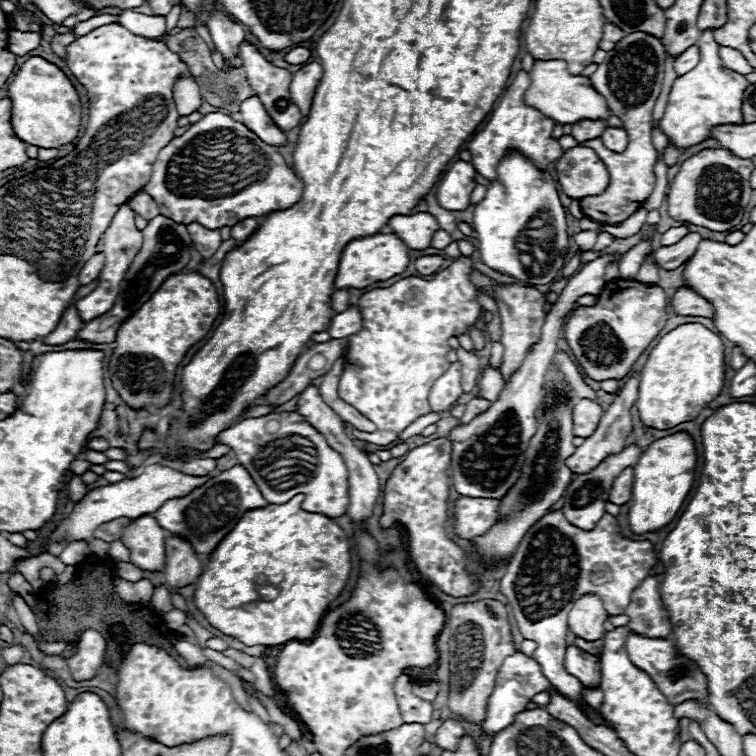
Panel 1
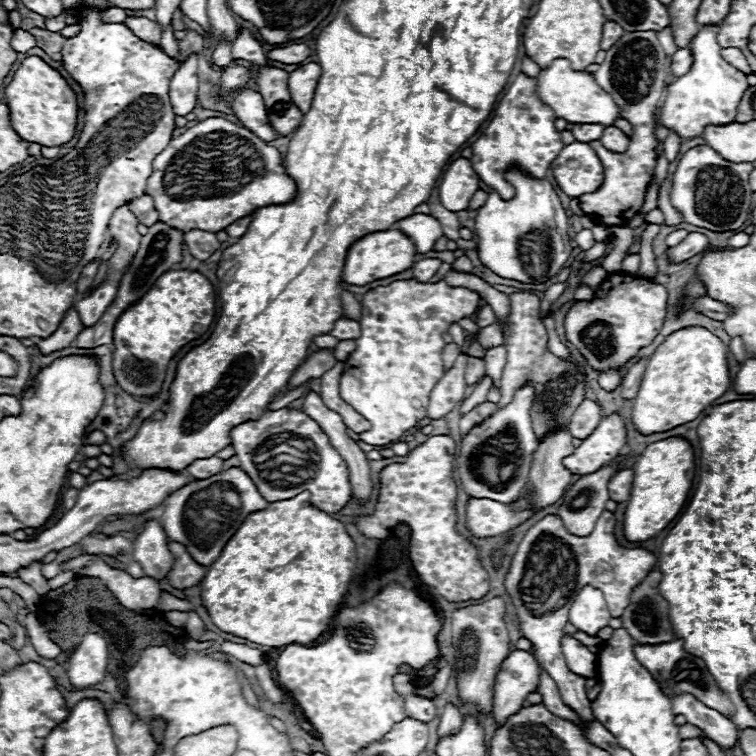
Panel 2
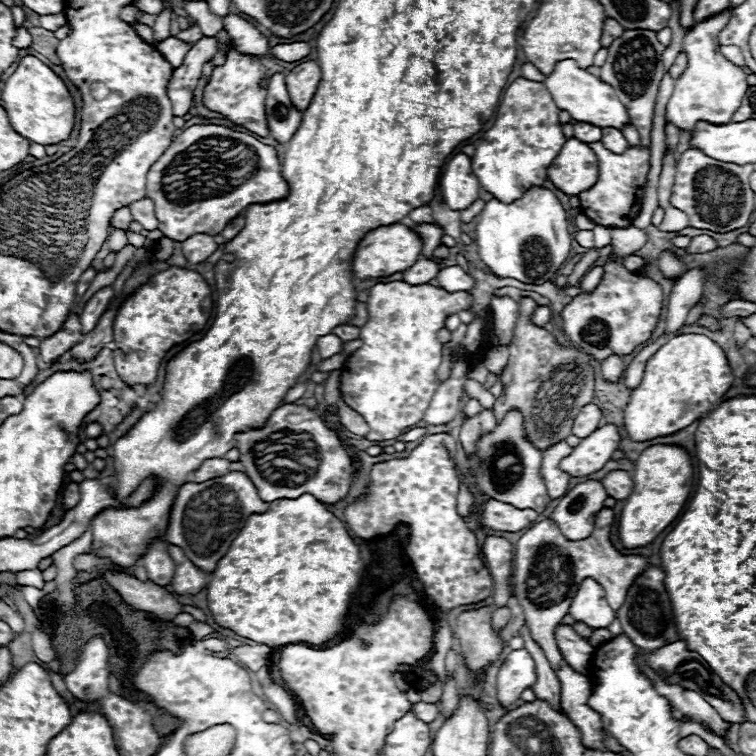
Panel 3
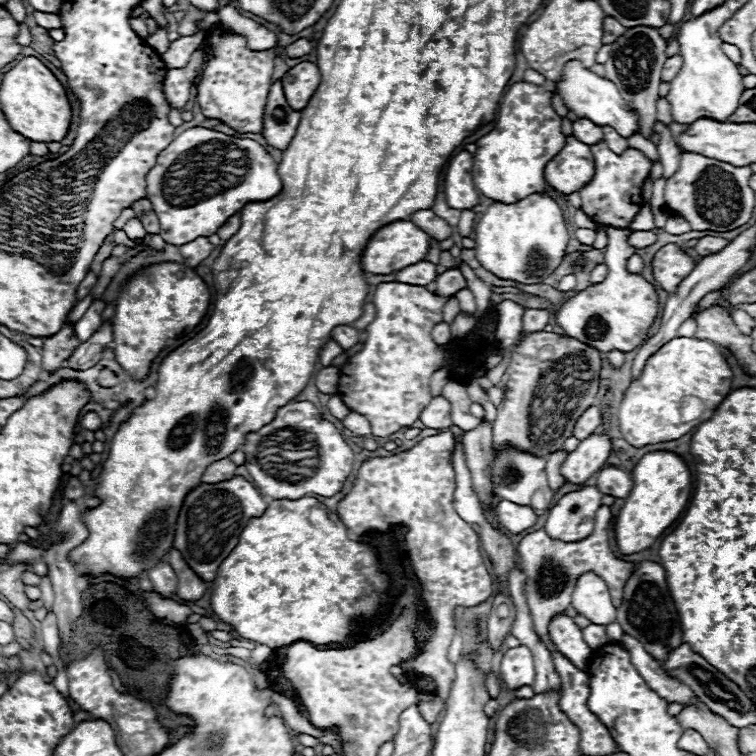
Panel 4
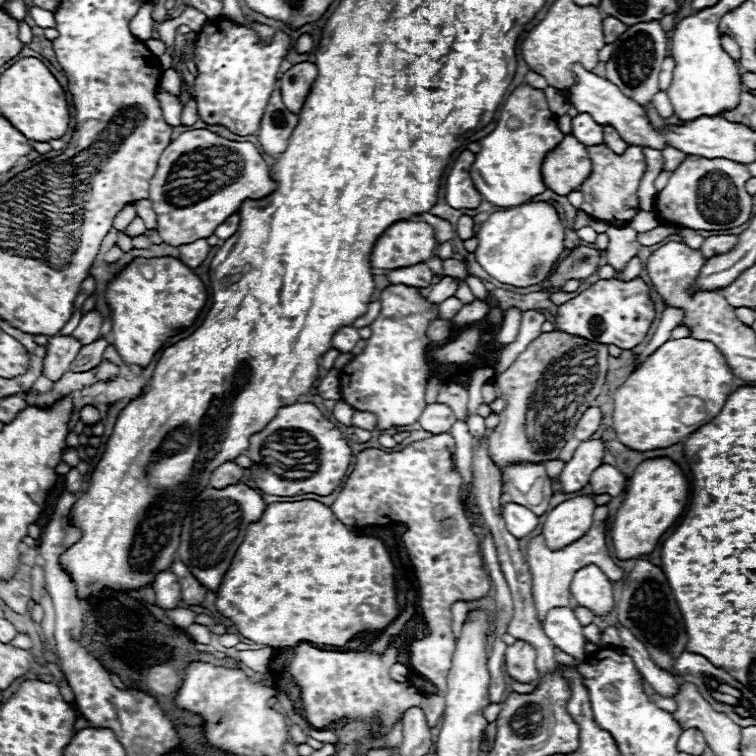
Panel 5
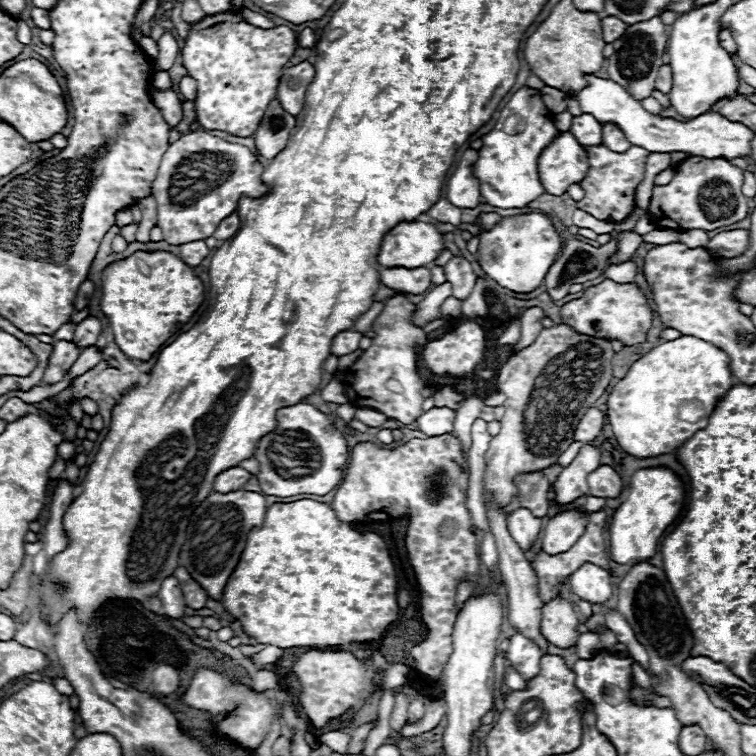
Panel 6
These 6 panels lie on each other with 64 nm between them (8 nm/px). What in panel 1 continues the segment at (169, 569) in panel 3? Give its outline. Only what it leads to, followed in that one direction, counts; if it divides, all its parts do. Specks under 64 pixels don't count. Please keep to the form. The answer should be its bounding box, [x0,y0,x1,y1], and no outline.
[120,514,166,572]

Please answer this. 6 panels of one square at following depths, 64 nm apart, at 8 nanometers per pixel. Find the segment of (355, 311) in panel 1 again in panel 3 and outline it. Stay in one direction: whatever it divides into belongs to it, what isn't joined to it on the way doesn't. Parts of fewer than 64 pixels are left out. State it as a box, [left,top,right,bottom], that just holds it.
[332,324,360,342]

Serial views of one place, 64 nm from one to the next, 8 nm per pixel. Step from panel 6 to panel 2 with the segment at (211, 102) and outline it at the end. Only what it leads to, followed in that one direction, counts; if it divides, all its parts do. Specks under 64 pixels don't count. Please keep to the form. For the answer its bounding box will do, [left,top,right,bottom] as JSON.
[220,66,280,142]

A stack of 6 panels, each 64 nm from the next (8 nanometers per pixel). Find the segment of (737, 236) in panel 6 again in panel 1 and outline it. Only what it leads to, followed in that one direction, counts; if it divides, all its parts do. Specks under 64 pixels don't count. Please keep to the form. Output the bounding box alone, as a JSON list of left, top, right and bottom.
[652,232,702,270]

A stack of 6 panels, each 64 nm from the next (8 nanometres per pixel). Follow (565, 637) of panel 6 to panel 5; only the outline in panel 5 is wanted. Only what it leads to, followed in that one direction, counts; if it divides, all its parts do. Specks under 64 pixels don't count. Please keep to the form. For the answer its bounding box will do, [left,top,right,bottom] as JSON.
[544,608,586,664]

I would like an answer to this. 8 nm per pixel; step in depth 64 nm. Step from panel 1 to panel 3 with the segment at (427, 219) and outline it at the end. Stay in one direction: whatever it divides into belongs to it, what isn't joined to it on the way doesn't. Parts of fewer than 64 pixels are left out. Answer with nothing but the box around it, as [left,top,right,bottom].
[408,224,442,258]

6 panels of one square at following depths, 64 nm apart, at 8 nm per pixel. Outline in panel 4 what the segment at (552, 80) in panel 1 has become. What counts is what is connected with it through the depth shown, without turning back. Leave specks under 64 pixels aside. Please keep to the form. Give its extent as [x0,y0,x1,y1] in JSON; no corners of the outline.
[552,60,640,138]

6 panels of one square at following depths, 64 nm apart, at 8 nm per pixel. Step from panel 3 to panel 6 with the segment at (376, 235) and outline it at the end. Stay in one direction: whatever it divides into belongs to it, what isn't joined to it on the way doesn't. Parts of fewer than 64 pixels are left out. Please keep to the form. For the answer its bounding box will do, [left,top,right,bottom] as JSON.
[378,222,444,268]

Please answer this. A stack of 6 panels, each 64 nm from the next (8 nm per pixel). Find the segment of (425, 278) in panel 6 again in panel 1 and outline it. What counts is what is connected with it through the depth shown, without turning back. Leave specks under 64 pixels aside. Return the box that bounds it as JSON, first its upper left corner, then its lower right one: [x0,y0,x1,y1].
[414,256,444,276]

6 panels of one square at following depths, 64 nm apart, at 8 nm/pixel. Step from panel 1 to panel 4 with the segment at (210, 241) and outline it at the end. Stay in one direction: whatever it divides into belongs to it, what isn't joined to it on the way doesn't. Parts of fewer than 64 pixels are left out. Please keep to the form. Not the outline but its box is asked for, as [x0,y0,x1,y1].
[180,236,214,268]

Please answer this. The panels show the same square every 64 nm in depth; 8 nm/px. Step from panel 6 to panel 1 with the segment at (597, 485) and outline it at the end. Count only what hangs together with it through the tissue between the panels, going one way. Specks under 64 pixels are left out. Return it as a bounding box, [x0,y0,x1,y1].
[610,468,634,504]

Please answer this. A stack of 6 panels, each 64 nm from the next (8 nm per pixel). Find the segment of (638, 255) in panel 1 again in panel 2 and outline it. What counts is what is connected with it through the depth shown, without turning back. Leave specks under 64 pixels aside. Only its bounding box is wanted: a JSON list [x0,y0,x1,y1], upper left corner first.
[622,254,640,276]

